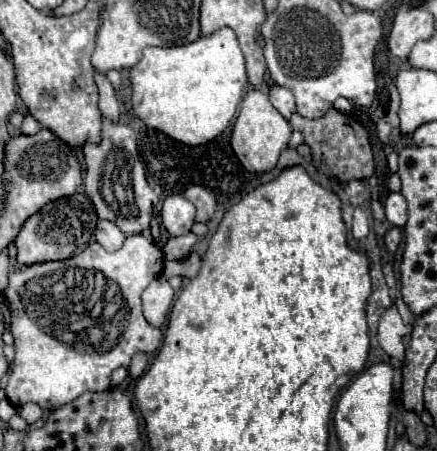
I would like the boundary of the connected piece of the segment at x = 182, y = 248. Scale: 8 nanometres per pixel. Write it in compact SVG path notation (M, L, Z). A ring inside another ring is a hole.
M188 233L188 235L182 235L182 237L172 237L162 247L162 253L164 253L166 259L182 259L186 253L192 251L194 243L196 243L196 235L194 233Z

